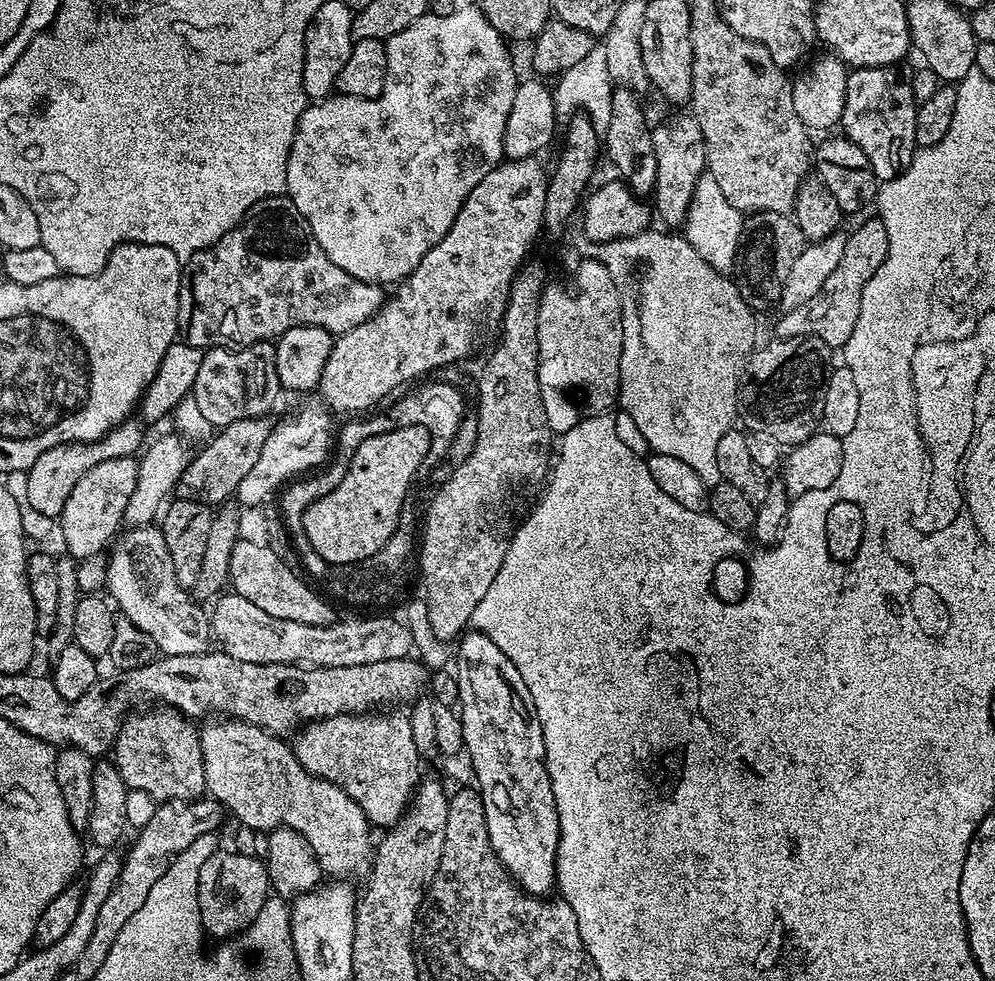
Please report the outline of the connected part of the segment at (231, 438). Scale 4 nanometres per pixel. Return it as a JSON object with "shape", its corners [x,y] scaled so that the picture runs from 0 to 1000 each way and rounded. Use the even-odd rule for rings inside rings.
{"shape":[[[256,424],[239,430],[231,430],[220,437],[204,454],[201,462],[194,464],[189,471],[189,478],[181,484],[179,506],[183,510],[198,510],[210,516],[221,516],[230,508],[236,507],[239,491],[247,487],[247,482],[259,471],[259,463],[263,463],[263,455],[267,455],[267,446],[274,438],[272,427]]]}

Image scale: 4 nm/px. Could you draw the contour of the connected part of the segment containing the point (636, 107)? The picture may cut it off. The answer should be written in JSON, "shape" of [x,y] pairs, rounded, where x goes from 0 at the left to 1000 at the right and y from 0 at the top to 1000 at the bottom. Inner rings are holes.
{"shape":[[[620,89],[615,96],[615,111],[613,112],[613,128],[608,131],[605,141],[609,150],[609,159],[615,162],[619,170],[618,178],[627,185],[640,200],[651,202],[659,195],[659,183],[661,181],[661,165],[658,164],[657,147],[654,145],[655,130],[647,123],[647,110],[643,107],[644,99],[636,94],[634,90]]]}

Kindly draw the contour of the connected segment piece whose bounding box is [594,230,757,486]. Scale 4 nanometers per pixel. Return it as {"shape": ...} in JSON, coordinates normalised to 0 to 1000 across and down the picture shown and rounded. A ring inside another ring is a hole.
{"shape":[[[648,234],[642,241],[630,241],[624,245],[614,245],[608,249],[599,249],[597,255],[598,264],[603,265],[611,273],[622,275],[622,273],[639,273],[644,269],[651,273],[643,281],[639,295],[635,298],[635,315],[632,313],[627,320],[627,348],[625,349],[623,398],[621,405],[622,415],[631,419],[637,435],[643,439],[643,444],[652,453],[654,460],[659,463],[673,463],[689,471],[706,487],[711,495],[719,495],[725,492],[724,480],[722,479],[722,451],[726,444],[733,440],[741,431],[742,405],[746,390],[746,376],[753,363],[758,358],[760,347],[760,326],[756,323],[756,314],[748,307],[746,299],[740,295],[740,290],[729,278],[723,277],[714,267],[710,267],[705,259],[697,255],[697,251],[688,244],[686,240],[666,241],[663,236]]]}

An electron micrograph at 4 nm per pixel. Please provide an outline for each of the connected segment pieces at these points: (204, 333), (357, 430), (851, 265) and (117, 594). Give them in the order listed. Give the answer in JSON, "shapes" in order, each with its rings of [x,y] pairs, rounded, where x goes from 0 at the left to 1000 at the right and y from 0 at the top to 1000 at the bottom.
{"shapes":[[[[288,199],[268,200],[266,204],[258,206],[245,219],[245,223],[242,224],[240,230],[231,233],[227,239],[223,239],[223,243],[219,243],[219,247],[215,247],[210,253],[202,253],[190,265],[184,266],[177,332],[184,350],[202,357],[210,355],[249,355],[252,351],[276,348],[277,344],[295,332],[320,332],[335,340],[356,336],[356,332],[364,332],[364,328],[372,325],[382,315],[387,305],[388,298],[383,291],[356,283],[352,279],[348,279],[348,275],[336,271],[336,267],[332,267],[332,263],[328,263],[328,255],[324,255],[324,251],[320,251],[320,243],[316,243],[308,222],[304,222],[304,218],[299,218],[299,210],[295,210],[295,206],[290,204]]],[[[425,391],[418,393],[423,393],[423,396],[415,394],[410,398],[415,398],[415,400],[407,399],[405,401],[407,404],[403,408],[395,407],[389,413],[391,416],[387,420],[378,418],[373,422],[366,422],[361,426],[351,427],[354,429],[351,430],[350,436],[354,440],[339,439],[337,441],[337,460],[333,462],[333,472],[338,475],[349,474],[350,470],[356,467],[356,459],[360,459],[360,455],[364,451],[368,451],[368,446],[372,446],[376,442],[388,442],[392,438],[400,438],[404,434],[424,434],[427,436],[434,448],[434,461],[437,464],[442,464],[442,467],[449,466],[452,451],[456,451],[456,442],[460,442],[460,434],[464,430],[468,419],[466,404],[454,391]]],[[[876,222],[869,228],[861,230],[857,236],[851,238],[850,255],[846,259],[846,267],[838,279],[834,279],[830,300],[818,306],[812,306],[801,314],[789,317],[788,338],[794,343],[825,343],[837,357],[847,356],[848,350],[858,337],[858,328],[862,328],[862,316],[866,312],[866,296],[870,296],[870,287],[878,283],[878,275],[886,271],[892,258],[890,230],[883,222]]],[[[160,537],[129,538],[125,543],[125,547],[122,545],[112,556],[107,567],[107,603],[116,619],[135,638],[149,644],[164,668],[203,667],[210,664],[210,625],[201,621],[204,619],[193,611],[190,600],[177,588],[175,573],[171,573],[171,561],[167,561],[167,548]]]]}

